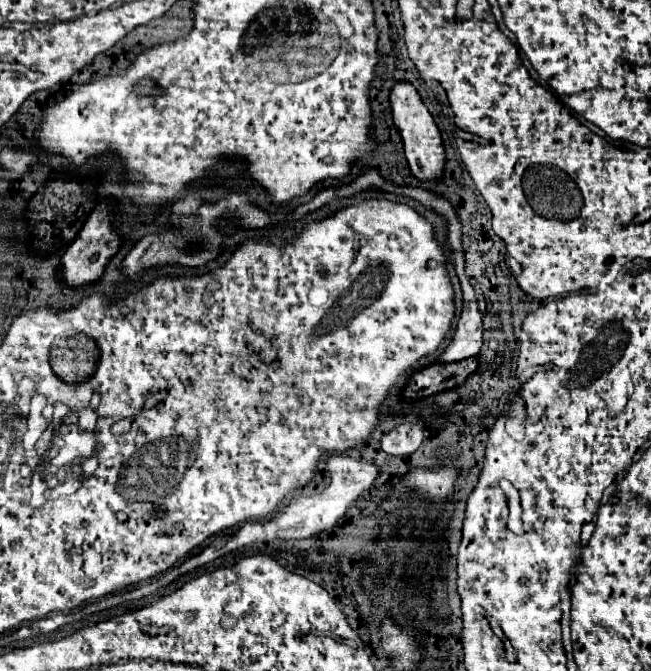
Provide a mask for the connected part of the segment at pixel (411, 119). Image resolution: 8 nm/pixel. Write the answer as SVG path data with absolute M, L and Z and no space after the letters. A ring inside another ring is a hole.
M395 82L395 86L391 88L391 94L389 94L389 102L391 102L393 124L399 130L399 136L403 140L405 156L407 156L413 176L417 176L419 180L437 180L441 176L441 170L445 164L445 150L443 150L441 134L433 122L433 116L425 108L419 92L409 82Z

